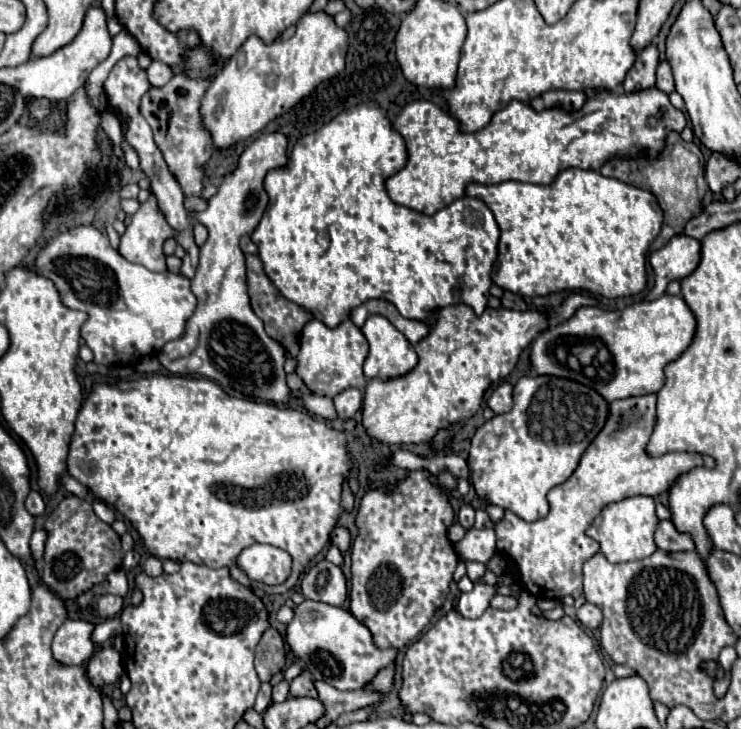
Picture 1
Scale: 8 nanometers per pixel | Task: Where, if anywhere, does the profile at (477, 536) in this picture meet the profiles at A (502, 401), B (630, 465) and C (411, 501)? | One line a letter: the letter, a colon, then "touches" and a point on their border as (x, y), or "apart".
A: apart
B: touches (495, 537)
C: touches (456, 552)

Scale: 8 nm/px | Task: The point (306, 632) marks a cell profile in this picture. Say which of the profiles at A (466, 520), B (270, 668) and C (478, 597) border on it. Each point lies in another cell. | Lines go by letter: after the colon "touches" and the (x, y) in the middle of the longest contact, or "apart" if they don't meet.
A: apart
B: touches (286, 644)
C: apart

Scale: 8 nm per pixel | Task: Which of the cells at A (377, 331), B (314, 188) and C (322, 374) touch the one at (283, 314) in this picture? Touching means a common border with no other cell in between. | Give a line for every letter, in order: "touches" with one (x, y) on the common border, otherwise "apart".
A: apart
B: touches (278, 291)
C: touches (300, 336)

